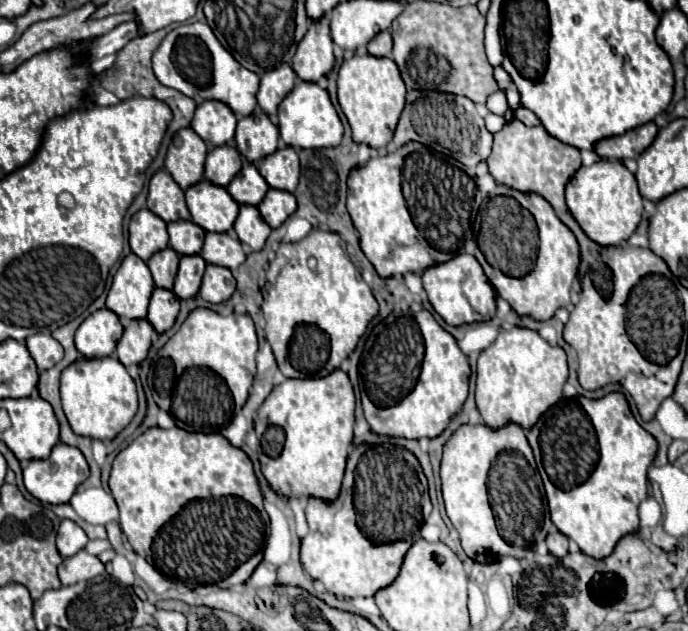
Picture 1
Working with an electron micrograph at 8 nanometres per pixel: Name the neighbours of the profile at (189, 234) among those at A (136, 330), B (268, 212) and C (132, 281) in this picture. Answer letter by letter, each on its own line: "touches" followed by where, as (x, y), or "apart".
A: apart
B: apart
C: apart

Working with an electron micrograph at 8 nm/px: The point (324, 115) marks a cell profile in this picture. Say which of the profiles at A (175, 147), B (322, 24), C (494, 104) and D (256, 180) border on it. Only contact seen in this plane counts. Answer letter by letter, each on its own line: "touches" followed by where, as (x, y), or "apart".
A: apart
B: touches (307, 80)
C: apart
D: apart

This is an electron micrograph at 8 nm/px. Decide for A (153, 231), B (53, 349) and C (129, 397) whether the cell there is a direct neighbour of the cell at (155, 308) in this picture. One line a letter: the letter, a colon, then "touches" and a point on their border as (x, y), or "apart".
A: apart
B: apart
C: apart

